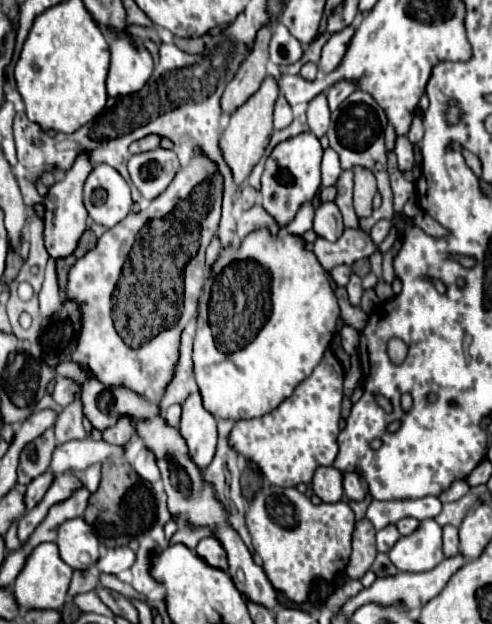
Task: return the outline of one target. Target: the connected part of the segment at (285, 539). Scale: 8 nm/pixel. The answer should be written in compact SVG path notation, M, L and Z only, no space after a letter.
M265 484L249 502L245 518L253 538L253 550L261 556L269 582L295 604L307 600L313 580L333 580L333 576L343 572L349 564L355 514L347 500L335 504L313 504L297 488Z

